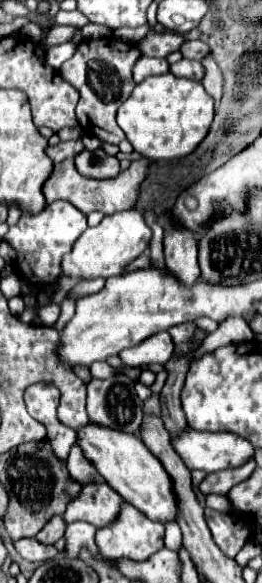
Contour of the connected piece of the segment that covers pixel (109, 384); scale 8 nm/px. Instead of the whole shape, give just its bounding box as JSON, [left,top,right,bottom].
[87,375,143,433]

